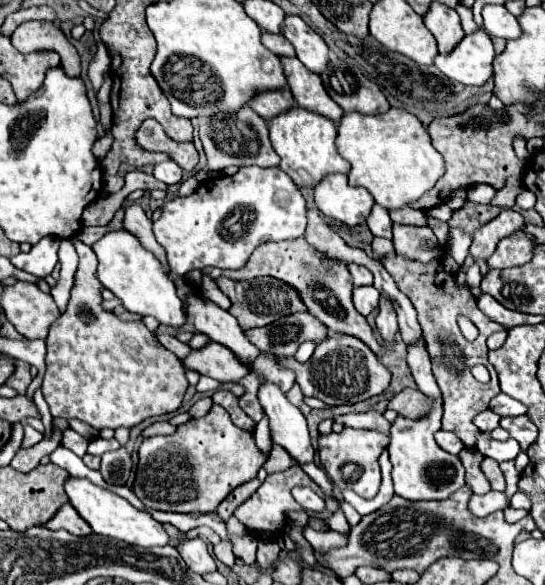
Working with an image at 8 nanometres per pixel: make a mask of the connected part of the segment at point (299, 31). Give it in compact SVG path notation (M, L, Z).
M285 16L283 36L295 46L297 58L315 74L323 74L329 64L329 46L299 16Z

